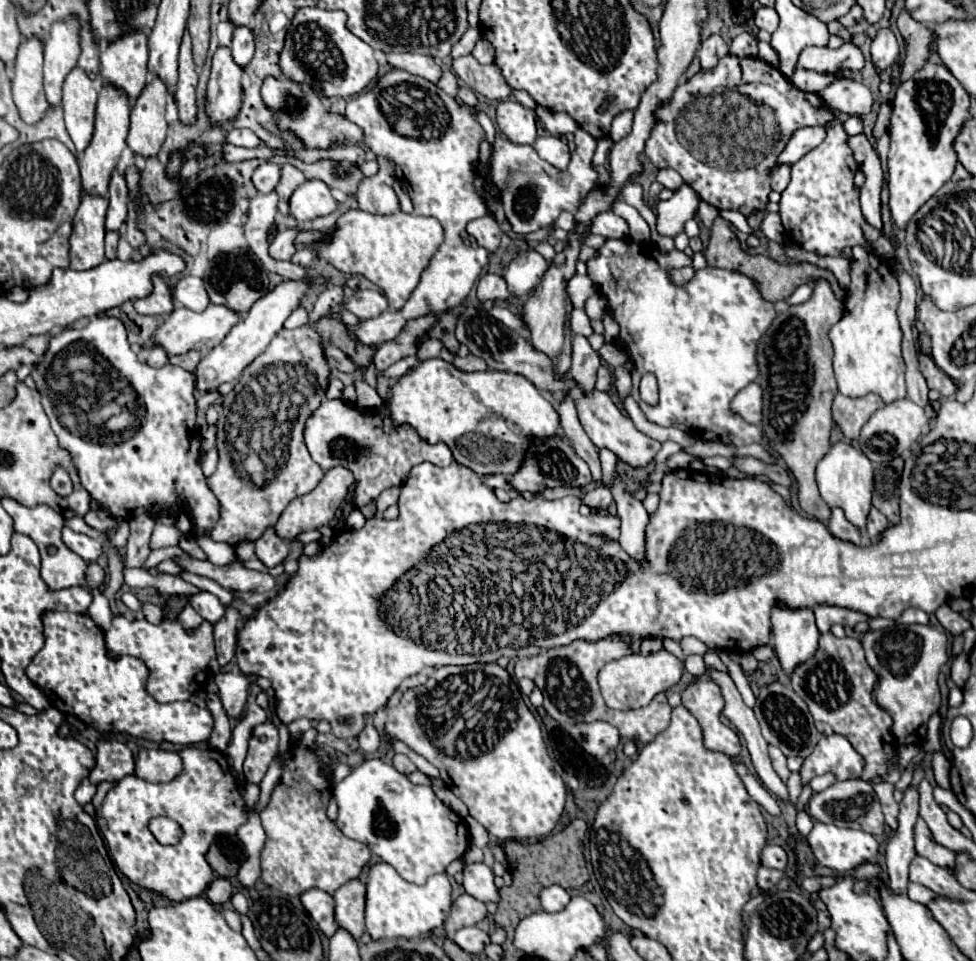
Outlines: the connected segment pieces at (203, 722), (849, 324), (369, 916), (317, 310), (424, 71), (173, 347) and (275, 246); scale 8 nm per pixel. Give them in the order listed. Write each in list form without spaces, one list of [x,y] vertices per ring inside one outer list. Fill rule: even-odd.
[[[47,610],[41,618],[43,622],[43,634],[45,634],[45,644],[37,652],[37,656],[31,660],[27,666],[25,674],[27,678],[39,686],[49,700],[53,708],[63,712],[65,716],[75,716],[83,724],[91,726],[99,734],[113,736],[117,732],[135,736],[135,738],[145,738],[153,742],[173,742],[173,744],[199,744],[209,740],[213,732],[213,716],[207,708],[199,708],[193,702],[167,702],[161,704],[157,702],[147,690],[145,682],[149,678],[149,668],[133,656],[111,656],[107,646],[105,646],[105,634],[93,622],[93,618],[83,612],[83,614],[73,614],[73,612],[57,612],[57,610]]]
[[[863,246],[851,248],[851,286],[845,298],[843,318],[829,330],[833,344],[833,370],[843,396],[859,398],[869,392],[879,394],[885,404],[907,396],[905,360],[901,356],[901,326],[897,318],[899,284],[891,266]]]
[[[377,862],[367,872],[367,906],[365,922],[373,940],[383,938],[417,938],[441,928],[451,908],[451,884],[447,874],[433,874],[423,886],[403,880],[393,866]]]
[[[329,286],[324,292],[322,292],[314,307],[312,312],[309,313],[308,323],[314,328],[315,322],[326,315],[332,308],[339,306],[344,300],[344,290],[343,286]]]
[[[393,52],[393,54],[387,54],[387,62],[393,68],[417,74],[417,76],[433,82],[433,84],[437,84],[439,76],[441,76],[441,68],[435,62],[435,58],[429,58],[425,54],[413,54],[413,52],[399,54],[399,52]]]
[[[209,304],[203,312],[193,312],[189,308],[175,308],[171,316],[163,322],[163,326],[155,332],[155,342],[161,344],[169,354],[185,354],[189,350],[199,350],[201,354],[213,350],[213,346],[221,344],[225,334],[239,322],[239,314],[235,310],[229,310],[227,306]]]
[[[287,228],[279,232],[269,246],[269,254],[275,260],[291,260],[291,256],[297,252],[297,246],[295,246],[297,234],[299,234],[299,228]]]

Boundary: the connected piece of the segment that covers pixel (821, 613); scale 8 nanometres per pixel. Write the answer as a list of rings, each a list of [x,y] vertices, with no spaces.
[[[819,604],[813,608],[815,618],[817,618],[817,628],[819,632],[829,632],[831,624],[841,624],[841,626],[855,626],[857,622],[867,622],[869,616],[855,612],[855,610],[847,610],[847,608],[839,608],[839,606],[829,606],[829,604]]]

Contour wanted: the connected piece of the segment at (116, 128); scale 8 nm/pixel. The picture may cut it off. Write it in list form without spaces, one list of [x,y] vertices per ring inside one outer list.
[[[103,86],[99,100],[97,100],[97,110],[95,110],[93,140],[81,156],[83,194],[93,194],[93,196],[105,196],[107,194],[111,172],[115,170],[119,156],[121,156],[123,148],[127,146],[125,144],[127,134],[129,134],[129,100],[127,100],[127,94],[113,88],[113,86]]]

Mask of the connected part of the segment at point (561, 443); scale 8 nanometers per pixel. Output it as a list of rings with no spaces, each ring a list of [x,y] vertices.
[[[549,436],[549,438],[529,438],[529,450],[525,452],[527,456],[523,458],[519,470],[511,476],[509,484],[517,492],[543,492],[547,488],[557,488],[557,486],[587,486],[591,482],[591,472],[589,466],[577,456],[573,446],[561,438],[561,436]]]

